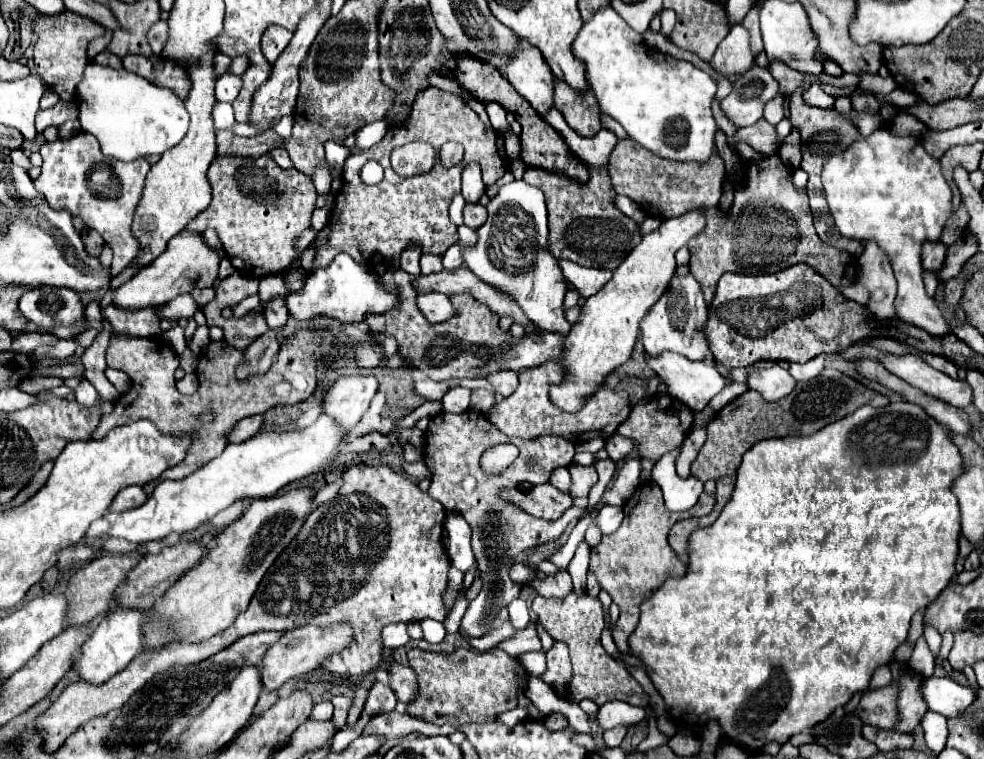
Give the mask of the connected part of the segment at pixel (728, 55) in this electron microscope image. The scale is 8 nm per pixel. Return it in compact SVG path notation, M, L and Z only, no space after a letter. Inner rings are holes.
M736 23L730 29L730 33L722 39L710 65L714 71L722 73L726 79L734 79L736 75L742 75L750 69L752 65L750 35L740 23Z

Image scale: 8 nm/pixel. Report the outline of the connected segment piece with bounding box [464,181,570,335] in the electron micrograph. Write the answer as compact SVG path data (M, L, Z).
M512 181L500 187L486 209L488 219L480 229L476 229L478 241L474 247L466 249L464 265L480 277L480 281L498 287L498 291L508 297L514 297L532 325L542 331L566 335L570 331L570 323L564 317L568 281L562 277L562 269L558 269L558 259L548 251L544 193L526 181Z

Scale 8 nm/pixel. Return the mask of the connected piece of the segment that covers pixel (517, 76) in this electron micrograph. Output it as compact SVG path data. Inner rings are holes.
M520 41L514 59L502 69L502 75L540 115L554 107L554 75L542 53L528 41Z

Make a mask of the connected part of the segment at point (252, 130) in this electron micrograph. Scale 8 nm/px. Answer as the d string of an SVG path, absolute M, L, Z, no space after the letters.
M235 122L232 131L236 135L242 135L242 137L254 137L254 135L262 134L262 131L256 126L251 126L248 122Z

